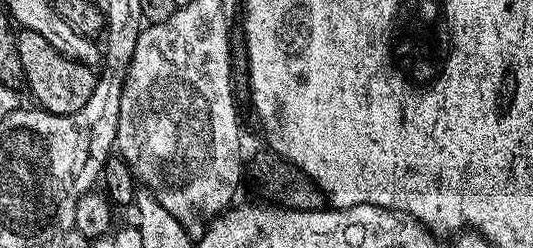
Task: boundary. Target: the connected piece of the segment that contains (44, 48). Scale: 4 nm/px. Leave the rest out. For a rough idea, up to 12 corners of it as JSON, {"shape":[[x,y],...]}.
{"shape":[[19,30],[26,87],[39,108],[76,113],[95,68]]}

